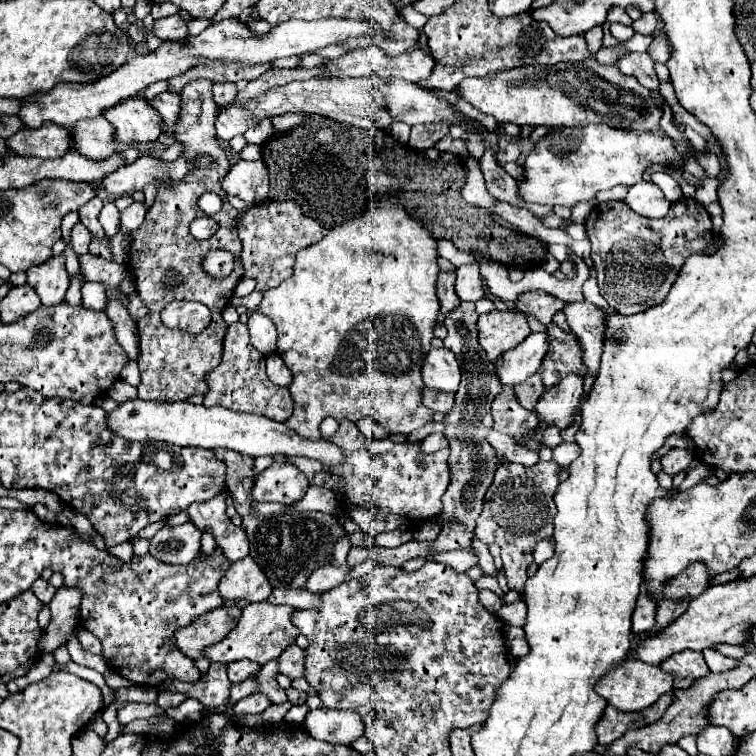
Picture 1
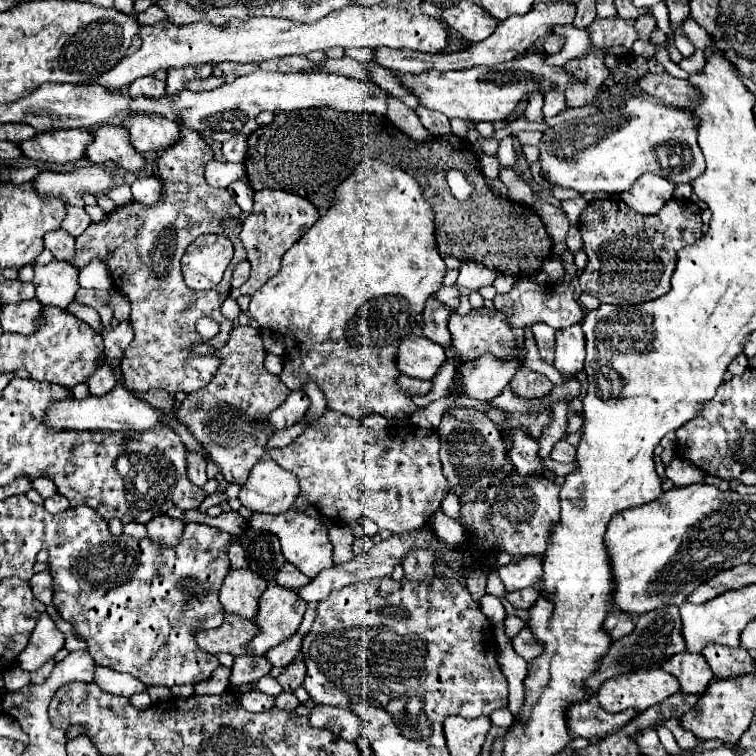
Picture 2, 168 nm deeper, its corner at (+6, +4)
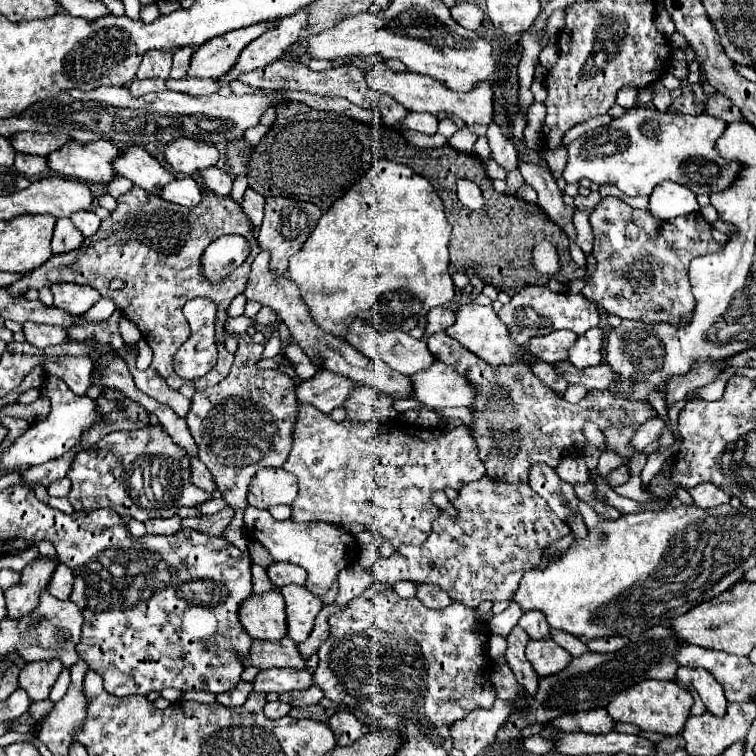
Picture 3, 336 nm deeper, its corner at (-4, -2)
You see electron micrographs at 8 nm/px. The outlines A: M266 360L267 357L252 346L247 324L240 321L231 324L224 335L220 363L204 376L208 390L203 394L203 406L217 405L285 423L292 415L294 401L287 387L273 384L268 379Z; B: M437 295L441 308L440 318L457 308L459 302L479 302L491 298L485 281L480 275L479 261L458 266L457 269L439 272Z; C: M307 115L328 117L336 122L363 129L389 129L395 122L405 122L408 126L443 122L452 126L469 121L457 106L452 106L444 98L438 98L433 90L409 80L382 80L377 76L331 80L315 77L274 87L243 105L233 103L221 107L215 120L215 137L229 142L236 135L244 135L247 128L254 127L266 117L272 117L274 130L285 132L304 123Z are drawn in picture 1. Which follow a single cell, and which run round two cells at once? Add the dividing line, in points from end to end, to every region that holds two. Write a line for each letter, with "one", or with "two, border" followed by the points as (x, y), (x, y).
A: one
B: two, border (455, 270), (454, 289), (455, 294), (461, 300)
C: two, border (306, 115), (302, 112), (288, 111), (271, 116)

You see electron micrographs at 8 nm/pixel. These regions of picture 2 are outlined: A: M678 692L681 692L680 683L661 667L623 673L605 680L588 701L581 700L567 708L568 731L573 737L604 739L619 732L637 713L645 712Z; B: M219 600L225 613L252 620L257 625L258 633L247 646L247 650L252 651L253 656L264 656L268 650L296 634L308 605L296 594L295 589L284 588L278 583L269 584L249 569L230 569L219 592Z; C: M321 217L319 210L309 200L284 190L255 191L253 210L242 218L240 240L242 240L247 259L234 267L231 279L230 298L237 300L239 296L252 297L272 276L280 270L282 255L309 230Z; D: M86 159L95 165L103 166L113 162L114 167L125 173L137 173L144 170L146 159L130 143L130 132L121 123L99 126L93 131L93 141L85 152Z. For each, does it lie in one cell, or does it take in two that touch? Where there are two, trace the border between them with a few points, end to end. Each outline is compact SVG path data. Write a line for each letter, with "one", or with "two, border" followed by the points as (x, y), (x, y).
A: two, border (595, 695), (599, 705), (606, 711), (617, 712), (632, 708), (637, 712)
B: two, border (269, 584), (263, 590), (258, 600), (253, 620)
C: two, border (247, 258), (250, 264), (248, 276), (240, 286), (232, 288)
D: one

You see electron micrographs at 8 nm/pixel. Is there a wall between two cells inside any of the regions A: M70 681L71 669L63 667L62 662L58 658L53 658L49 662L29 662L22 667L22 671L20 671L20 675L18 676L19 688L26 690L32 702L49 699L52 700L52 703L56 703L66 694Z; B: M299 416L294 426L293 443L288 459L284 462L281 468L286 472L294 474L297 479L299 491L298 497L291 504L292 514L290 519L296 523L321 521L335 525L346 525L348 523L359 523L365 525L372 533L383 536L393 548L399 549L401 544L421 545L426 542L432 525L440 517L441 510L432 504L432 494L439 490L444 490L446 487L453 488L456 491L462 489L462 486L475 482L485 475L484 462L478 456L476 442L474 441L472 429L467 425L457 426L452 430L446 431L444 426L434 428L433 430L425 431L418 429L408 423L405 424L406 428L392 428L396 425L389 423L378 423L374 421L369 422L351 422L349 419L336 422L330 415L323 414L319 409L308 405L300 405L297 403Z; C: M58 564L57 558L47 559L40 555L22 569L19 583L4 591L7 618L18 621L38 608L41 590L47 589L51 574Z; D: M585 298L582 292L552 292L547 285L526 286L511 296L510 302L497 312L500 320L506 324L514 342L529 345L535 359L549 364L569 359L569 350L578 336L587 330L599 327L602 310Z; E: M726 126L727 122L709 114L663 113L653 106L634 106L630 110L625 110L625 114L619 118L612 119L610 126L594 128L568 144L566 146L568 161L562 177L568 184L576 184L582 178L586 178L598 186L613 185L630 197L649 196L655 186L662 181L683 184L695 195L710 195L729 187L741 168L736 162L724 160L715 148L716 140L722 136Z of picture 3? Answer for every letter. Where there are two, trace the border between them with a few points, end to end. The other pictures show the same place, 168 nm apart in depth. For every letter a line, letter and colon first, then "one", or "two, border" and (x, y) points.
A: two, border (62, 666), (51, 687), (48, 695), (49, 698)
B: one
C: one
D: two, border (577, 336), (570, 329), (560, 328), (548, 333), (534, 335), (527, 344)
E: one

